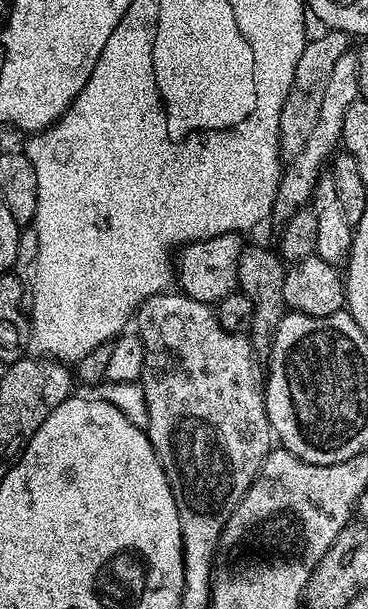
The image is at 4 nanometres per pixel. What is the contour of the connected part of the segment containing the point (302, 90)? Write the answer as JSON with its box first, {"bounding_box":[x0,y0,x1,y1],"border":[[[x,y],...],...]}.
{"bounding_box":[278,30,349,160],"border":[[[330,30],[326,36],[313,42],[305,41],[302,56],[298,56],[298,68],[294,68],[294,84],[290,84],[290,92],[282,104],[282,116],[278,124],[280,133],[280,153],[291,160],[302,152],[314,123],[318,121],[318,111],[322,105],[322,92],[326,92],[326,80],[330,80],[330,72],[334,72],[334,64],[343,54],[349,53],[349,35],[340,30]]]}

